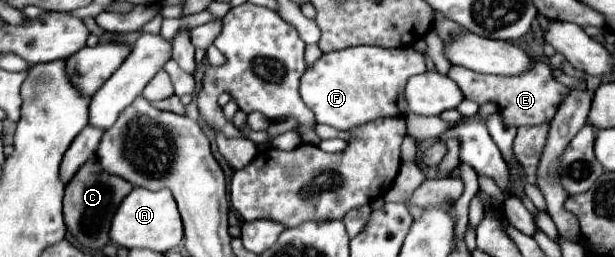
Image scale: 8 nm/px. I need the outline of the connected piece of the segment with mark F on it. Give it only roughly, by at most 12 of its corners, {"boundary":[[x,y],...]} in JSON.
{"boundary":[[347,47],[301,77],[317,123],[403,117],[413,47]]}

